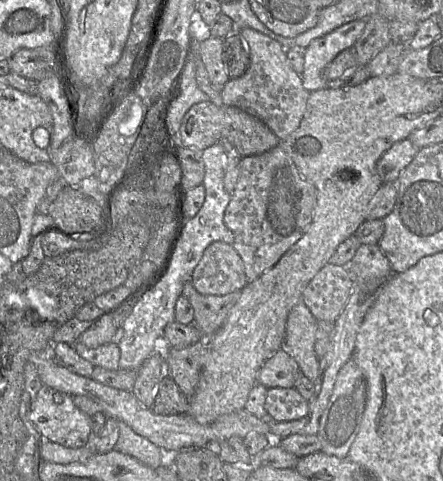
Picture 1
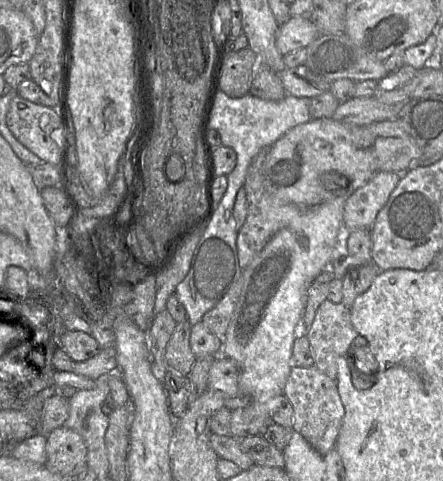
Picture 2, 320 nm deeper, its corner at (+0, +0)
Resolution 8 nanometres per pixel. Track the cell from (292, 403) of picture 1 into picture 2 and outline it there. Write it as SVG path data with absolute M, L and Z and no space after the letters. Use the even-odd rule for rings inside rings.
M292 366L284 396L293 408L292 431L299 433L321 456L335 448L336 439L345 414L336 380L322 373L317 367Z

